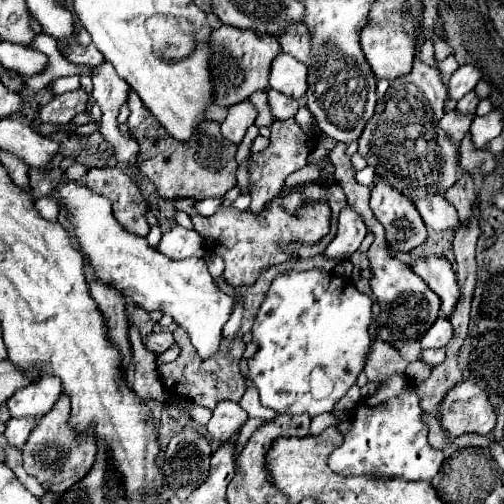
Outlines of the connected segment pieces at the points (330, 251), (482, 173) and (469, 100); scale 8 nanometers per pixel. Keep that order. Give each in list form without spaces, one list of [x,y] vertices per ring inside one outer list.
[[[345,205],[345,209],[339,213],[337,235],[325,249],[325,255],[327,257],[349,257],[351,253],[359,249],[365,235],[367,235],[367,227],[363,223],[363,217],[357,215],[357,211],[351,205]]]
[[[465,137],[465,139],[461,141],[459,151],[461,151],[461,169],[467,171],[469,175],[475,175],[475,177],[481,177],[481,179],[483,179],[483,177],[487,177],[487,175],[495,169],[495,165],[497,165],[495,155],[493,155],[491,151],[487,151],[487,149],[477,151],[477,149],[473,147],[473,143],[471,143],[469,137]]]
[[[469,91],[463,99],[457,101],[457,109],[459,109],[461,113],[475,113],[475,107],[477,107],[479,101],[481,101],[481,99],[477,97],[477,93],[475,93],[475,91]]]

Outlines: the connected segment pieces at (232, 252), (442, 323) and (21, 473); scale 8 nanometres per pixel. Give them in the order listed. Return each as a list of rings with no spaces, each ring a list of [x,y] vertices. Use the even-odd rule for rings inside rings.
[[[297,185],[293,189],[283,189],[279,193],[279,199],[275,199],[275,203],[271,203],[271,207],[263,207],[263,211],[259,211],[259,215],[255,215],[251,211],[239,211],[235,207],[221,205],[215,215],[203,217],[193,209],[193,205],[195,205],[193,199],[175,199],[175,209],[185,211],[191,217],[193,229],[205,239],[205,247],[223,257],[223,261],[225,261],[223,279],[233,287],[253,285],[257,281],[257,277],[269,265],[293,257],[291,251],[287,249],[287,245],[317,243],[317,239],[321,239],[329,233],[329,221],[331,221],[331,209],[327,207],[327,203],[303,197],[303,185]],[[293,191],[301,193],[301,207],[297,209],[299,215],[287,213],[283,209],[283,197],[287,197]]]
[[[439,317],[433,327],[425,333],[425,337],[421,339],[421,347],[423,349],[431,349],[431,347],[445,347],[453,337],[453,327],[449,323],[449,319]]]
[[[17,465],[15,469],[13,469],[13,473],[17,475],[17,479],[21,481],[21,485],[29,491],[29,493],[33,493],[35,497],[43,497],[47,491],[39,485],[39,481],[35,481],[35,477],[29,477],[27,473],[25,473],[25,469],[21,467],[21,465]]]

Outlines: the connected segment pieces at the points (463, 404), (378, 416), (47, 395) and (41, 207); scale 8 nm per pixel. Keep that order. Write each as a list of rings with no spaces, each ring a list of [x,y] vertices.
[[[461,381],[447,393],[439,415],[441,427],[451,437],[459,437],[463,433],[487,435],[497,421],[487,395],[471,381]]]
[[[395,373],[387,381],[383,381],[381,387],[371,397],[359,401],[355,415],[351,419],[351,429],[345,433],[343,443],[335,447],[333,453],[329,455],[329,467],[333,469],[333,473],[343,477],[373,475],[377,479],[401,477],[407,481],[431,481],[439,473],[445,455],[443,451],[435,451],[427,443],[427,433],[429,433],[429,427],[423,421],[423,409],[413,383],[403,373]]]
[[[43,375],[39,381],[15,391],[7,401],[7,407],[11,417],[35,417],[35,421],[39,421],[55,405],[59,395],[61,379],[55,375]]]
[[[41,197],[41,199],[35,201],[35,207],[37,207],[37,211],[43,215],[43,219],[47,219],[47,221],[57,221],[59,207],[57,207],[57,203],[55,203],[53,199]]]

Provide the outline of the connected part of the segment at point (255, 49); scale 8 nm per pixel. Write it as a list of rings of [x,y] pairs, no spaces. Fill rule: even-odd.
[[[217,23],[209,37],[211,47],[211,75],[215,83],[215,103],[231,107],[245,101],[251,93],[267,89],[271,61],[279,55],[281,47],[273,35],[255,35],[255,31],[243,31],[225,23]]]

